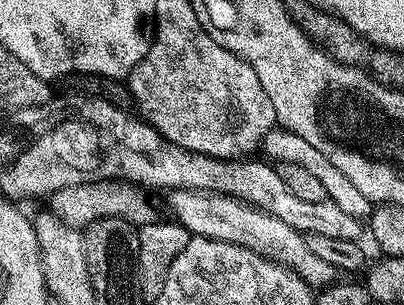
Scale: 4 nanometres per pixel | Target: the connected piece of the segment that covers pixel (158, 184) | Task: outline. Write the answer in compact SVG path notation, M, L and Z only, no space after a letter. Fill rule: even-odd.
M80 95L76 101L77 110L81 114L88 109L96 109L98 113L82 115L82 117L96 117L96 125L106 125L104 127L104 139L108 135L108 141L104 141L106 149L116 149L116 141L110 147L110 135L116 139L116 129L120 137L120 151L122 151L122 161L118 165L106 167L106 179L118 181L130 181L133 185L139 185L145 190L168 189L175 191L178 189L191 189L193 193L221 193L227 197L237 197L239 201L244 201L247 205L253 205L255 209L266 211L282 223L294 227L305 235L330 235L332 239L350 239L360 241L360 229L362 233L361 218L348 214L338 207L338 203L333 201L323 201L322 203L309 203L298 199L298 195L290 192L290 187L282 183L282 175L267 160L252 161L256 159L229 159L226 157L211 157L205 153L195 153L186 147L178 147L178 143L168 141L163 135L147 121L141 119L138 127L130 123L120 115L120 109L114 111L114 107L108 107L108 101L103 96L90 95L90 103L86 103L86 96ZM98 117L106 117L106 121L98 121ZM114 131L114 133L110 133Z

